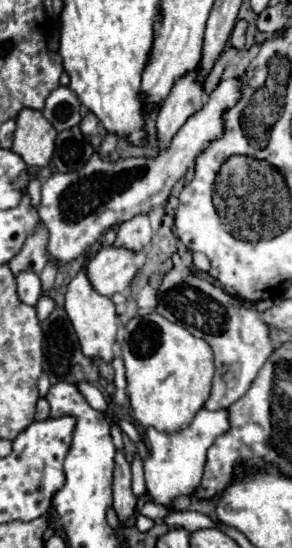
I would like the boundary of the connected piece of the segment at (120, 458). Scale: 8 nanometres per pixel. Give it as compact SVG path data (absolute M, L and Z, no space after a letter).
M116 450L116 468L114 468L114 510L124 522L136 506L136 498L130 490L130 464L122 450Z

